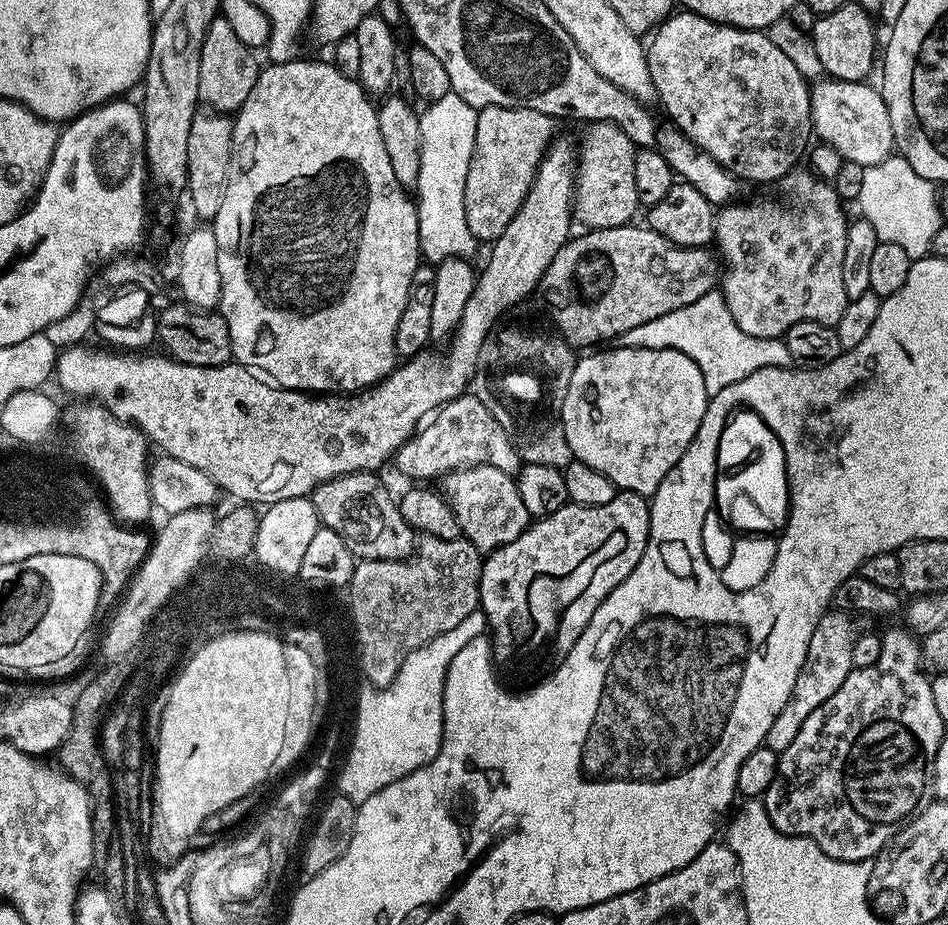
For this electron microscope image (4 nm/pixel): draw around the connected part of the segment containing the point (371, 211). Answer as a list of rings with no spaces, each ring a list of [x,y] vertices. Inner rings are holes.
[[[295,58],[261,67],[258,82],[254,82],[254,90],[250,90],[250,98],[242,102],[232,120],[232,161],[228,184],[224,187],[222,207],[214,221],[218,238],[218,274],[222,274],[218,312],[229,327],[235,363],[263,374],[281,388],[295,388],[309,394],[351,394],[380,383],[397,367],[394,333],[406,306],[406,294],[410,294],[414,270],[422,263],[418,238],[420,223],[413,197],[400,185],[398,178],[394,178],[390,157],[382,142],[382,130],[378,130],[376,109],[377,105],[360,87],[359,79],[346,78],[346,74],[339,72],[331,62],[323,64],[320,60]]]

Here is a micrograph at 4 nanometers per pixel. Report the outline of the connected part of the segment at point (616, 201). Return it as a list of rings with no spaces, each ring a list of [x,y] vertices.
[[[596,122],[578,144],[578,171],[574,193],[574,220],[585,229],[617,228],[633,223],[636,208],[641,207],[634,190],[634,158],[637,147],[618,126]]]

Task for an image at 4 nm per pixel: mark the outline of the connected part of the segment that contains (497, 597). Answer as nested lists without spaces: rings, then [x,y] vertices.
[[[620,490],[617,491],[616,497],[614,497],[613,500],[606,502],[606,506],[582,506],[581,504],[569,502],[563,504],[558,510],[554,510],[554,514],[539,517],[535,522],[529,523],[525,532],[518,534],[518,538],[514,538],[514,542],[510,542],[501,548],[495,548],[493,552],[489,552],[483,557],[484,565],[482,566],[482,574],[480,575],[480,608],[487,610],[489,613],[492,611],[507,612],[507,614],[510,614],[517,609],[517,606],[527,604],[530,597],[528,597],[524,588],[526,588],[526,584],[530,582],[530,578],[534,576],[534,572],[548,572],[548,574],[554,574],[554,576],[566,576],[566,574],[570,574],[570,578],[572,578],[572,588],[576,588],[576,590],[572,590],[574,594],[582,592],[582,590],[588,586],[588,594],[596,594],[597,602],[598,598],[605,600],[605,598],[607,598],[607,596],[611,594],[630,573],[632,573],[634,566],[638,566],[638,562],[646,550],[646,542],[648,541],[648,523],[650,522],[650,514],[648,513],[649,507],[649,501],[645,499],[645,497],[639,496],[636,492]]]

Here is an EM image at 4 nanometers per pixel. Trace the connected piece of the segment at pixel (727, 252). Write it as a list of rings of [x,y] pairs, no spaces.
[[[800,166],[788,173],[783,180],[779,181],[778,188],[784,195],[784,201],[780,200],[748,200],[745,204],[733,202],[723,205],[716,213],[715,247],[720,247],[719,255],[722,257],[722,279],[719,281],[719,291],[724,293],[724,301],[730,310],[730,318],[746,334],[754,338],[766,338],[774,340],[783,337],[798,322],[822,322],[823,324],[835,325],[838,318],[842,318],[842,310],[848,305],[846,286],[842,286],[842,254],[846,254],[846,234],[848,233],[849,221],[844,220],[844,212],[841,198],[835,192],[833,185],[827,179],[821,179],[815,172],[807,167]]]

